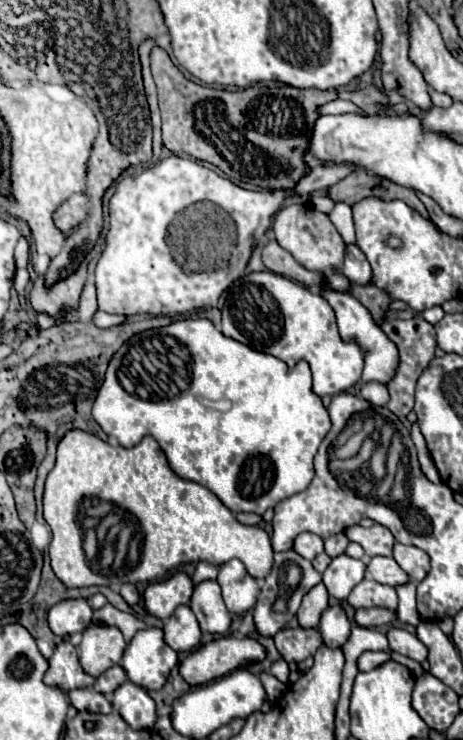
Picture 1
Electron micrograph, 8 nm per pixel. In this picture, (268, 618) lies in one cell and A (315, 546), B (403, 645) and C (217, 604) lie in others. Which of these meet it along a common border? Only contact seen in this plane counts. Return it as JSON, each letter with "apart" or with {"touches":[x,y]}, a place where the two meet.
{"A":{"touches":[301,555]},"B":"apart","C":"apart"}

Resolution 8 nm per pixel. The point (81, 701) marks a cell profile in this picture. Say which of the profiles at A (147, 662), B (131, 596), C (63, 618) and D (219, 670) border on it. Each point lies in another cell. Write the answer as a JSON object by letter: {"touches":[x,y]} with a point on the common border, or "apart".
{"A":"apart","B":"apart","C":"apart","D":"apart"}

